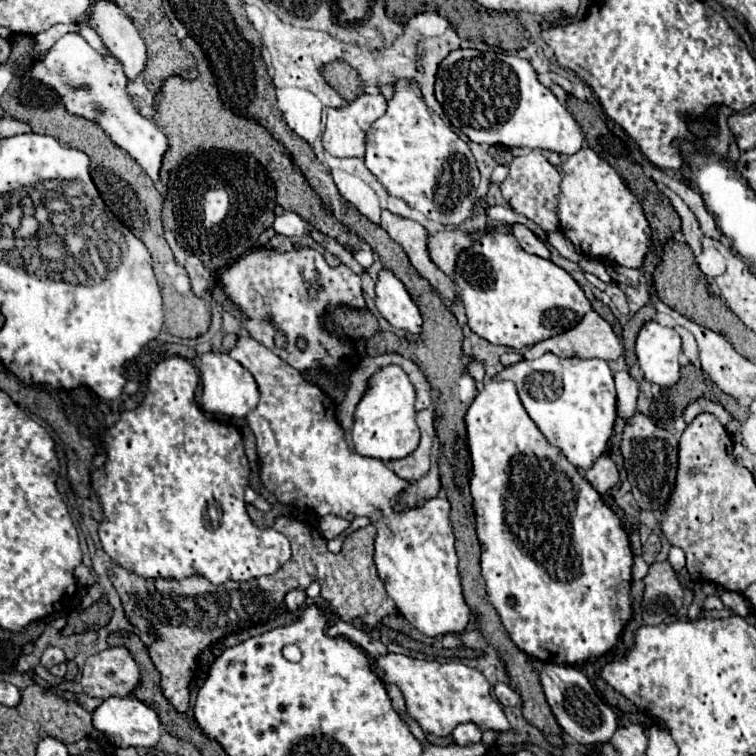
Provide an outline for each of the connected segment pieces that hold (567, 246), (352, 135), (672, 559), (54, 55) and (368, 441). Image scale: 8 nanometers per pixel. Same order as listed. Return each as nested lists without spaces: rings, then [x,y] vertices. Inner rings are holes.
[[[561,231],[552,232],[548,236],[549,243],[559,254],[572,262],[578,262],[583,254],[562,234]]]
[[[360,94],[354,102],[328,110],[326,130],[322,136],[324,148],[338,158],[364,156],[364,134],[374,120],[386,112],[382,94]]]
[[[670,548],[670,554],[668,554],[668,562],[672,564],[672,568],[678,572],[678,570],[682,570],[684,568],[684,564],[686,564],[686,556],[684,556],[684,552],[680,550],[680,548]]]
[[[68,34],[60,38],[46,54],[46,58],[36,62],[26,74],[56,88],[68,112],[76,116],[84,116],[88,120],[96,120],[104,128],[104,132],[112,138],[112,142],[122,150],[126,150],[142,166],[142,170],[152,178],[154,184],[160,182],[160,166],[168,150],[168,138],[152,120],[140,116],[132,106],[126,94],[126,84],[128,84],[126,76],[122,72],[120,62],[114,56],[102,58],[96,50],[92,50],[84,42],[82,36]],[[72,86],[86,86],[86,90],[72,90]],[[92,102],[98,102],[100,108],[94,108]]]
[[[386,366],[370,380],[370,388],[360,400],[354,426],[352,426],[352,444],[360,456],[370,456],[378,460],[400,460],[412,454],[420,444],[420,430],[416,426],[414,410],[414,388],[398,366]]]

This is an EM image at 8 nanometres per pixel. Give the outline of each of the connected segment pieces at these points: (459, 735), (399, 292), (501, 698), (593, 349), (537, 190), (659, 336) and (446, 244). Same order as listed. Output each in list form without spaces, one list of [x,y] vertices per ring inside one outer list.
[[[458,724],[452,732],[452,738],[458,746],[470,746],[470,744],[480,742],[482,732],[478,730],[476,724]]]
[[[382,270],[376,282],[376,308],[396,330],[422,334],[422,314],[406,286],[390,270]]]
[[[502,682],[496,684],[494,694],[502,706],[518,706],[520,704],[520,696],[508,684],[502,684]]]
[[[590,310],[578,326],[572,330],[542,340],[526,350],[524,358],[538,358],[546,352],[564,358],[602,358],[602,360],[616,360],[624,354],[622,344],[618,342],[612,326],[594,310]]]
[[[532,150],[526,156],[518,156],[510,162],[510,172],[506,180],[502,182],[502,196],[506,202],[520,214],[528,216],[536,224],[544,228],[544,232],[558,230],[558,216],[556,216],[556,204],[558,204],[558,192],[560,192],[560,174],[558,170],[538,152]]]
[[[646,322],[636,338],[636,356],[646,380],[670,388],[680,378],[680,336],[674,328]]]
[[[454,228],[454,232],[434,232],[428,234],[428,254],[430,260],[448,276],[454,274],[456,256],[460,250],[468,248],[472,244],[472,238],[466,230]]]

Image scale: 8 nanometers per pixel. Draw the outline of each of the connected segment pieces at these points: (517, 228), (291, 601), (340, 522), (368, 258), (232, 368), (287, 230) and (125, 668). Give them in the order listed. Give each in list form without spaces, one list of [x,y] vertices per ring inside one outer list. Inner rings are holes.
[[[514,224],[514,226],[512,226],[512,234],[516,236],[516,240],[520,242],[520,246],[522,246],[526,252],[536,254],[536,256],[540,256],[540,258],[550,258],[548,248],[546,248],[526,226]]]
[[[296,588],[296,590],[292,590],[292,592],[286,594],[286,606],[288,606],[288,610],[300,608],[304,602],[306,602],[306,592],[300,590],[300,588]]]
[[[322,516],[320,522],[318,522],[320,534],[322,534],[326,540],[332,540],[332,538],[340,536],[348,526],[350,526],[350,522],[346,522],[344,518],[338,518],[338,516]]]
[[[364,244],[354,256],[356,256],[356,260],[358,260],[362,266],[366,266],[366,268],[374,262],[374,252],[372,252],[372,248],[370,248],[368,244]]]
[[[208,352],[200,356],[200,378],[202,378],[200,404],[206,412],[226,414],[230,418],[244,418],[259,402],[259,390],[252,374],[240,362],[236,362],[224,352]]]
[[[284,212],[282,216],[276,216],[274,230],[278,234],[284,234],[284,236],[304,236],[306,234],[306,222],[294,212]]]
[[[108,648],[86,660],[80,686],[84,694],[100,700],[132,696],[140,686],[140,668],[128,648]]]

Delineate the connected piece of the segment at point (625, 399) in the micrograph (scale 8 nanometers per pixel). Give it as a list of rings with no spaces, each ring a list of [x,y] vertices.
[[[618,372],[614,374],[616,380],[616,392],[618,392],[618,412],[620,418],[628,424],[630,418],[638,412],[638,394],[640,394],[640,382],[628,374],[628,372]]]

